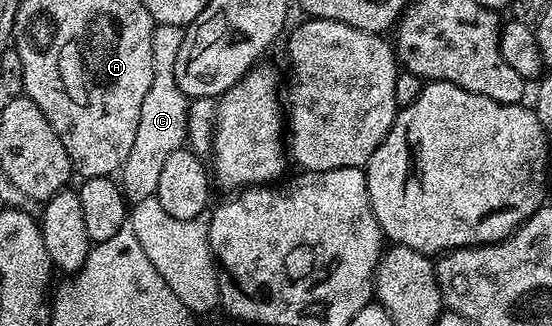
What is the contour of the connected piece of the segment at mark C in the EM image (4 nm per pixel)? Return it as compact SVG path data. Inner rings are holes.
M155 25L152 36L152 83L144 94L140 108L140 123L136 128L135 141L131 153L120 169L120 183L127 201L138 203L151 199L158 191L161 167L168 155L185 145L187 134L187 110L189 97L176 82L176 60L179 58L180 44L183 42L185 29Z

